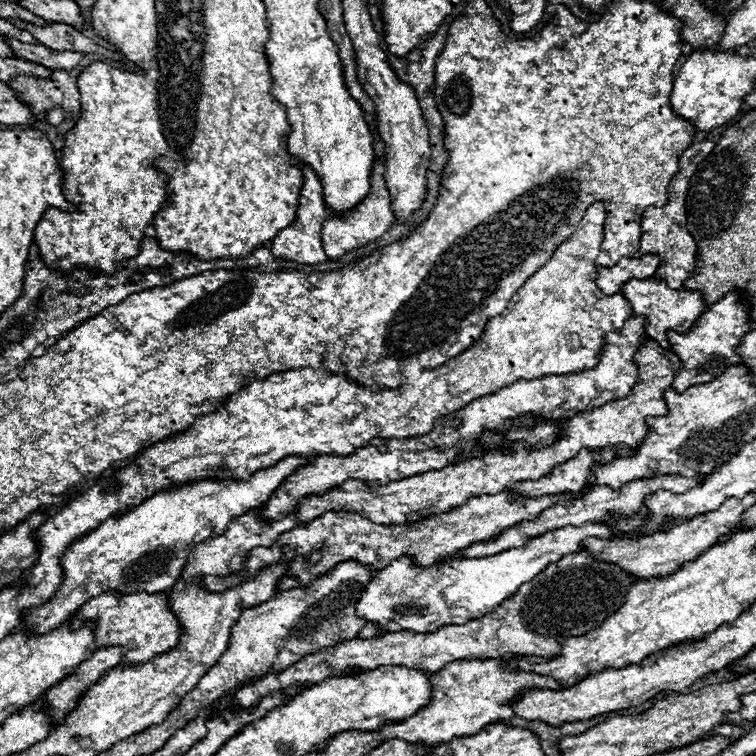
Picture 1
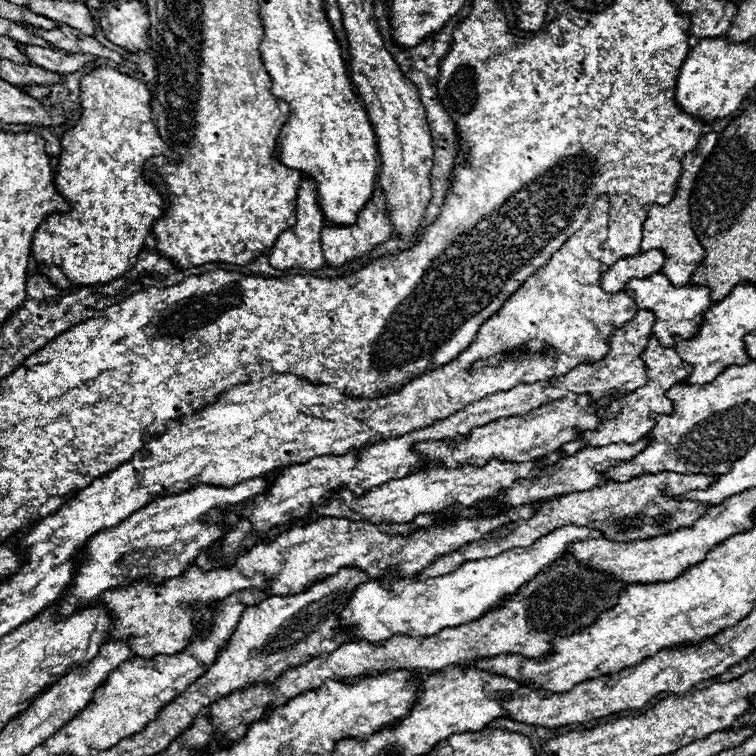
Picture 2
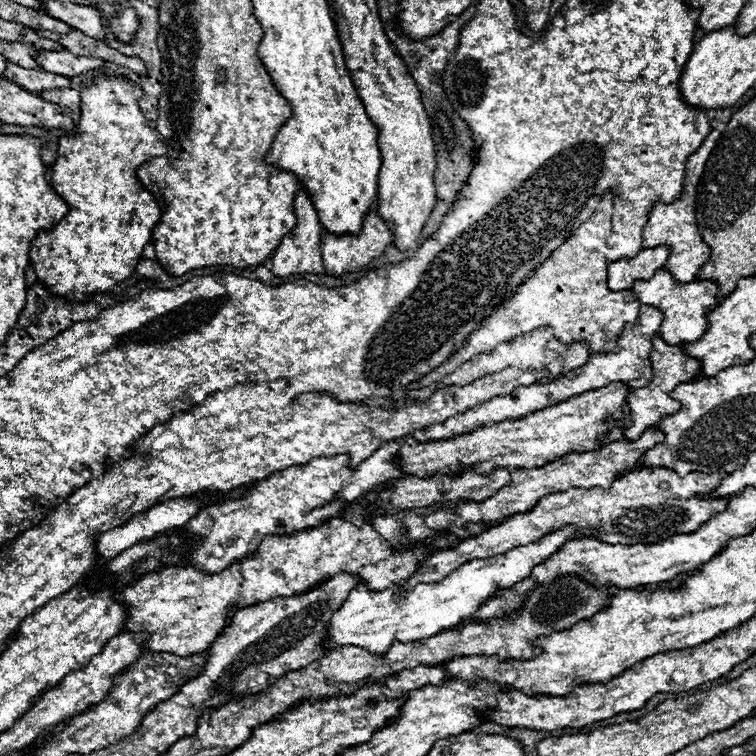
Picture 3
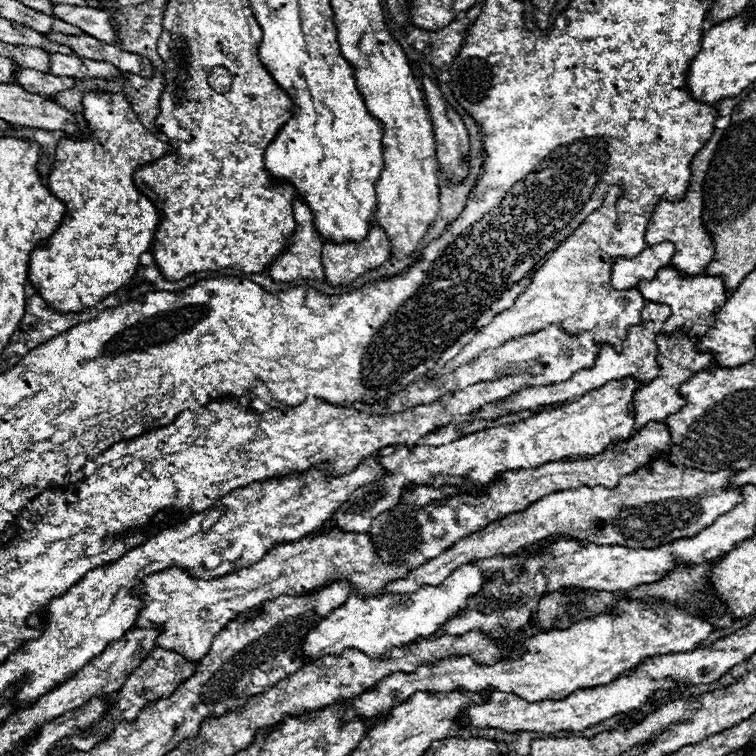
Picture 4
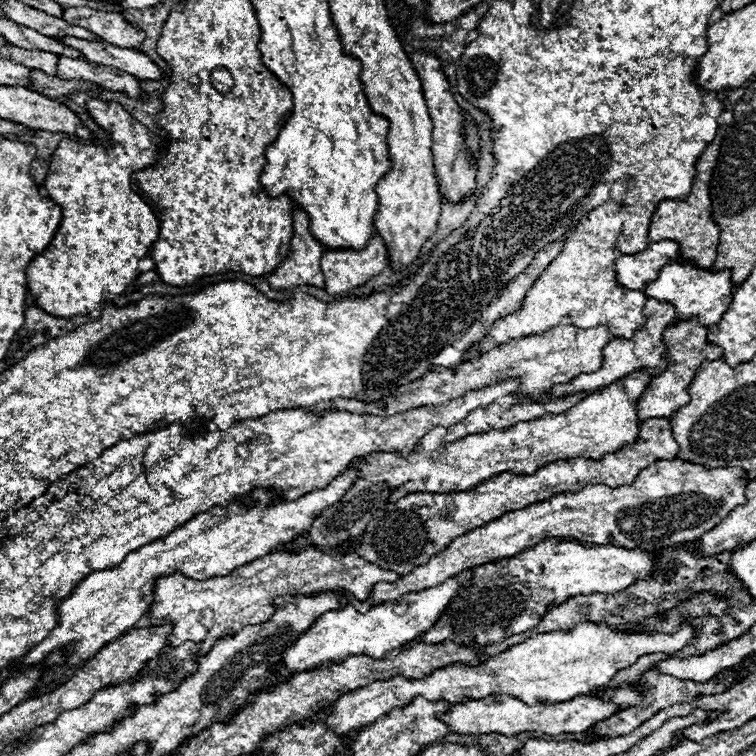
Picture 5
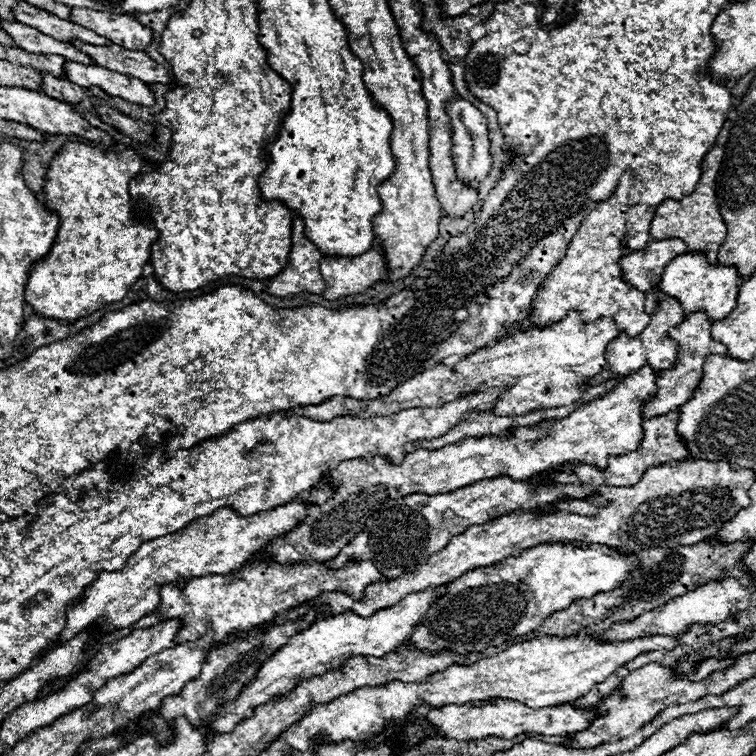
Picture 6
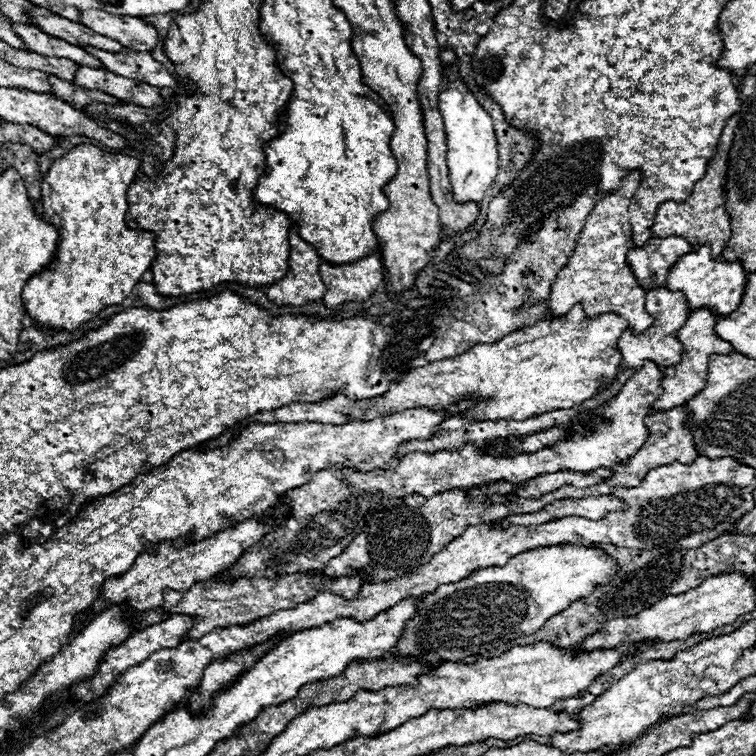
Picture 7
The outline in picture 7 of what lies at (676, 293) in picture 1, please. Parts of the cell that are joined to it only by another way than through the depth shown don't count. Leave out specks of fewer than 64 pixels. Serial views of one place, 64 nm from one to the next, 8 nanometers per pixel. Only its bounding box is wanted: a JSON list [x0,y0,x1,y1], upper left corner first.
[666,246,746,316]

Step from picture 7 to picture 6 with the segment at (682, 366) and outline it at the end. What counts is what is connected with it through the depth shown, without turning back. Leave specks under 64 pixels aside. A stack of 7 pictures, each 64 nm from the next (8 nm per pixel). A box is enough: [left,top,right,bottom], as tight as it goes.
[642,312,728,418]

